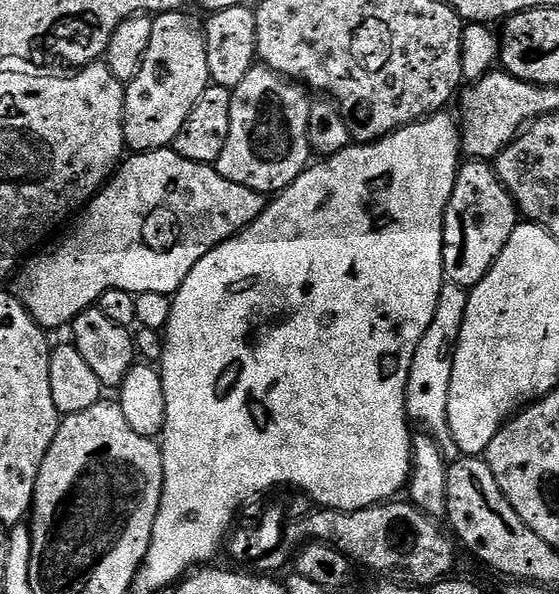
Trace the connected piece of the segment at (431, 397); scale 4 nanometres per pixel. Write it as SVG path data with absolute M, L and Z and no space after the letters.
M444 282L441 297L437 297L437 313L433 313L433 325L425 329L421 345L413 357L407 382L407 414L412 420L423 419L426 434L432 437L450 436L449 429L449 381L453 377L455 346L465 321L468 288L456 283Z

